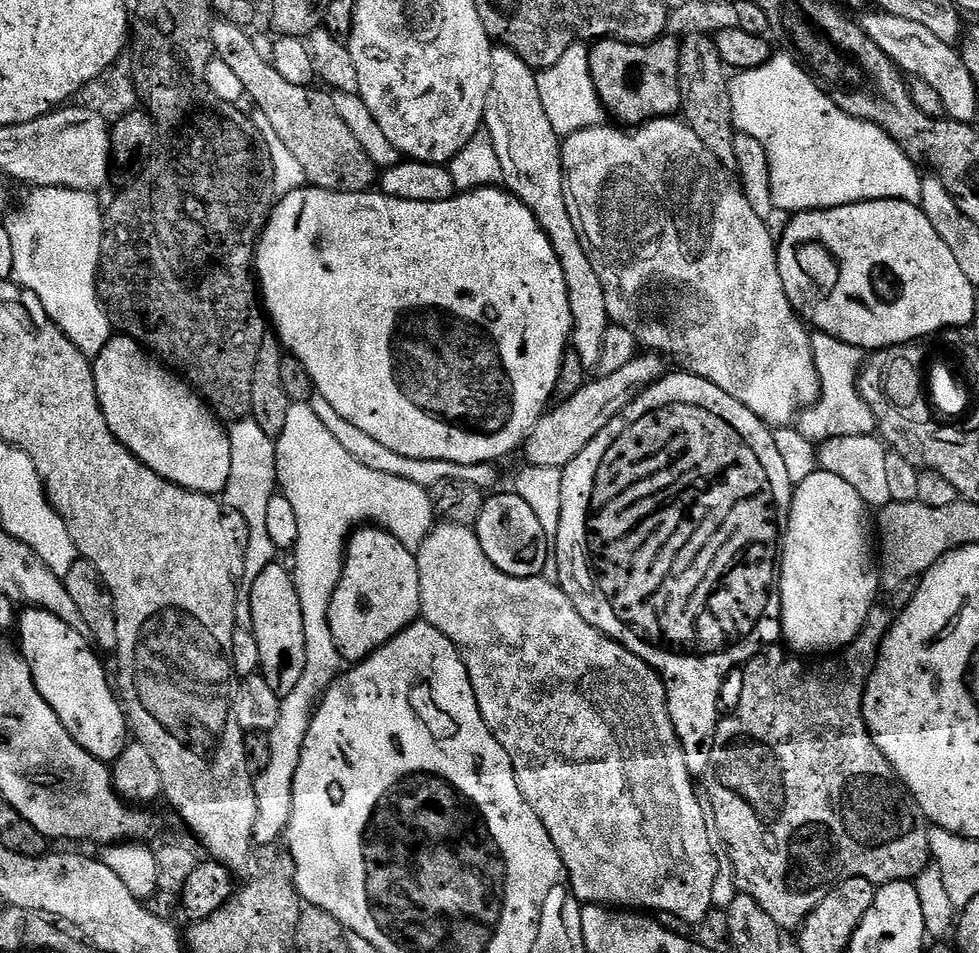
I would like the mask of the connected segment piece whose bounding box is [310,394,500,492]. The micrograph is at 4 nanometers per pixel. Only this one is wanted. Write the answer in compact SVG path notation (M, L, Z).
M316 394L313 395L310 403L314 414L318 414L322 426L326 426L326 430L330 430L334 438L338 438L338 443L346 450L346 454L358 458L358 462L362 462L362 466L370 466L370 470L378 470L382 474L394 474L394 478L406 478L406 482L414 482L415 485L429 490L438 482L469 482L483 492L492 492L499 487L497 484L500 480L500 472L496 469L499 467L495 463L459 464L441 460L406 458L406 454L394 454L394 450L386 450L382 442L374 442L374 438L370 438L370 434L365 434L363 430L358 430L354 422L346 422L346 418L342 418L342 414L338 414L338 410L334 410L330 402L326 402L326 398Z

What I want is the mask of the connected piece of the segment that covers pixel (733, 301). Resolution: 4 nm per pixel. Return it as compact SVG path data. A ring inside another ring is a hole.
M657 118L631 130L625 130L620 126L608 127L587 128L563 137L560 157L566 177L564 197L566 206L570 210L570 222L574 222L574 230L578 230L582 250L586 250L590 258L590 266L594 266L594 271L598 273L602 290L606 290L609 321L630 330L630 334L634 334L636 343L641 349L658 352L669 361L677 360L680 363L677 365L683 371L714 382L714 386L726 390L730 398L738 398L742 406L746 406L765 424L791 425L804 409L812 407L819 398L820 379L812 357L812 336L805 321L792 307L790 298L786 298L786 290L782 286L782 274L778 270L776 257L778 240L774 232L772 236L771 230L768 229L769 221L765 217L754 214L754 210L750 210L750 202L744 197L743 188L720 164L718 158L699 141L698 135L694 134L694 130L683 119Z

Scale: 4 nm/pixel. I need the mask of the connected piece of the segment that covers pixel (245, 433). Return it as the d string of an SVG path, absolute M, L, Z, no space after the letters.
M254 419L239 420L228 428L230 438L230 478L222 493L222 500L235 515L242 517L248 530L248 550L244 557L242 580L245 585L252 585L254 578L266 570L268 564L277 559L278 550L270 542L266 530L266 506L270 498L277 495L276 483L276 442L274 437L266 434L262 426Z

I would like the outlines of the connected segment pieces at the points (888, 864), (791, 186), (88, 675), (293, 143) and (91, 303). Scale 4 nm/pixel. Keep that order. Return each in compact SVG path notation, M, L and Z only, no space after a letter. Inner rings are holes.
M872 607L860 635L847 648L827 658L813 659L816 660L813 664L808 661L811 659L801 658L784 646L773 646L757 652L753 660L743 665L744 681L740 684L739 705L729 716L725 715L716 728L714 750L710 750L710 766L706 773L709 800L707 803L710 805L715 827L718 832L720 827L720 832L724 835L724 844L728 847L727 863L732 865L732 876L736 879L737 889L743 895L754 898L754 902L758 902L758 906L762 906L762 910L766 910L766 914L770 914L770 918L774 918L774 922L778 922L778 926L785 930L799 929L804 919L818 906L818 902L822 902L822 898L826 898L832 887L842 880L849 880L851 876L866 876L877 886L895 880L915 881L919 873L930 864L932 851L932 843L928 837L930 825L924 817L924 811L920 809L916 799L908 793L908 787L900 781L900 776L888 765L888 759L882 754L882 750L878 750L864 721L864 692L868 688L868 678L876 667L876 660L880 656L880 645L888 637L894 619L892 608L880 607Z
M788 58L785 64L776 63L777 62L769 62L758 66L756 69L737 71L735 75L731 77L731 94L735 127L745 136L758 138L758 142L762 142L762 146L770 158L772 207L777 213L788 212L787 214L795 214L798 212L813 212L819 208L837 208L838 206L846 206L847 204L859 204L861 200L901 200L907 204L919 205L920 199L922 198L921 169L918 167L916 161L911 160L911 158L895 144L890 138L890 134L886 134L878 126L874 126L870 122L859 120L843 112L840 107L816 85L816 81L805 72L804 65L795 59Z
M25 607L18 616L19 628L18 652L28 664L38 694L46 698L82 750L99 760L115 762L130 743L130 725L114 691L109 669L104 669L89 637L41 608Z
M217 19L213 23L212 51L215 59L226 62L238 77L238 82L242 82L245 97L256 103L257 110L280 139L281 146L296 159L311 187L331 192L366 192L373 187L372 160L366 150L362 150L358 138L354 138L354 133L346 127L346 122L342 122L338 110L334 110L332 96L327 91L286 82L271 59L260 53L259 46L238 25L228 20Z
M29 187L25 192L28 193L24 196L24 205L16 213L13 211L6 221L10 246L14 246L12 280L40 299L46 314L50 314L52 321L63 330L66 338L70 338L70 342L74 342L74 346L78 346L78 350L82 350L84 356L95 358L114 335L98 291L105 214L102 204L100 208L101 197L94 192L69 188Z

